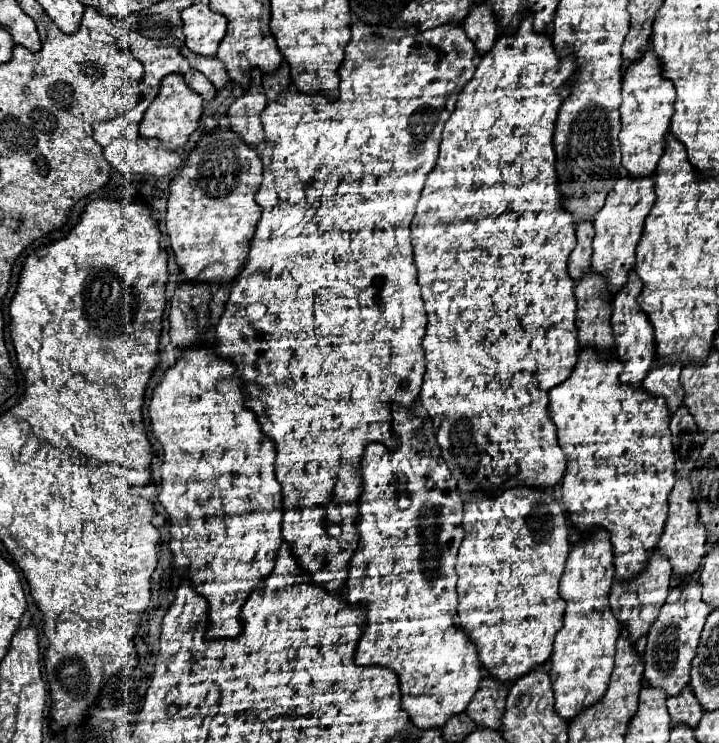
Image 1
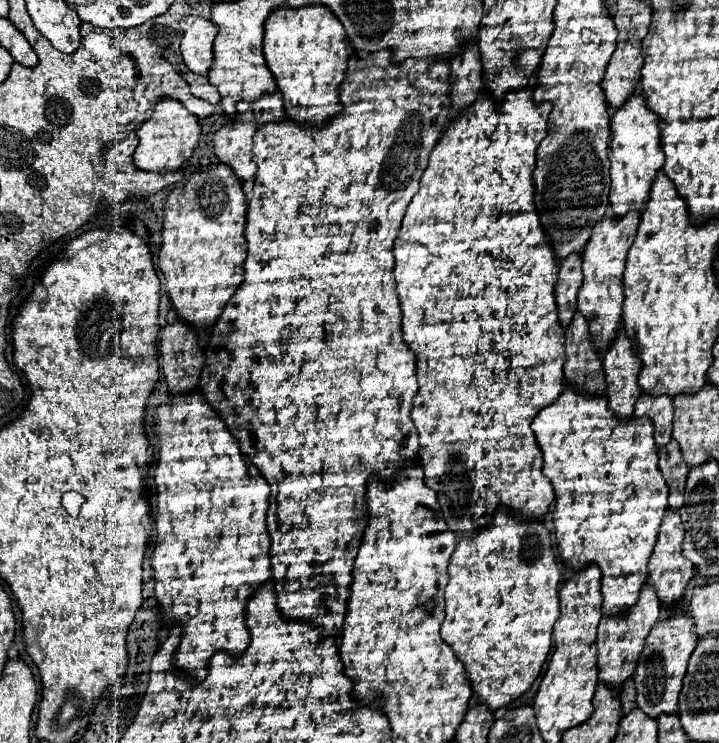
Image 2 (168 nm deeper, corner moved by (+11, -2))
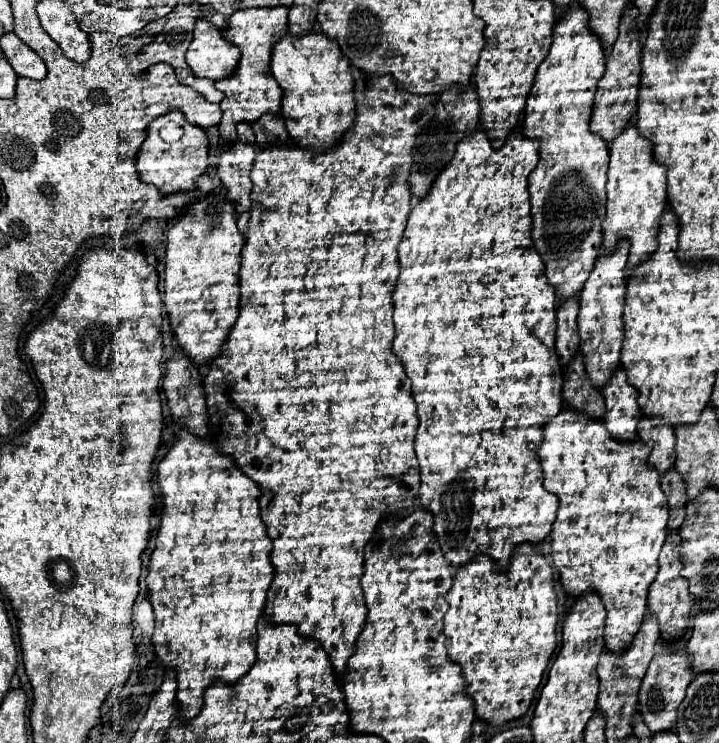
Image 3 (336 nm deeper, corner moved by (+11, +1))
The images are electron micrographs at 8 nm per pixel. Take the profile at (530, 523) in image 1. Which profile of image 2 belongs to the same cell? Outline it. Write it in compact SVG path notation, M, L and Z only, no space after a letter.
M498 510L492 526L482 528L458 542L448 574L450 580L444 594L446 618L442 624L442 640L464 664L478 702L496 712L530 690L552 646L552 628L560 616L560 570L552 550L550 532L544 528L544 522L514 520L510 512Z

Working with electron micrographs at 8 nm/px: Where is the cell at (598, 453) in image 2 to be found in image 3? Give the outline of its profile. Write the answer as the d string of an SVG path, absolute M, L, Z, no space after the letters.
M562 409L542 429L542 443L534 447L544 469L544 487L560 501L552 527L552 559L570 595L594 589L606 607L604 639L612 651L622 651L636 635L648 611L648 587L658 571L658 553L668 533L668 501L660 487L660 473L648 465L648 445L640 439L616 441L602 421L592 421L576 409Z

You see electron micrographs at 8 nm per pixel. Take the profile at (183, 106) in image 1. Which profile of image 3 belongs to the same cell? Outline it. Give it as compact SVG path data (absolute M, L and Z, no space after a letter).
M180 111L156 117L156 121L152 121L148 127L146 141L136 155L136 169L140 179L156 185L164 195L194 189L194 179L206 173L208 165L208 137L204 129L188 125L188 121L184 121L184 113Z

